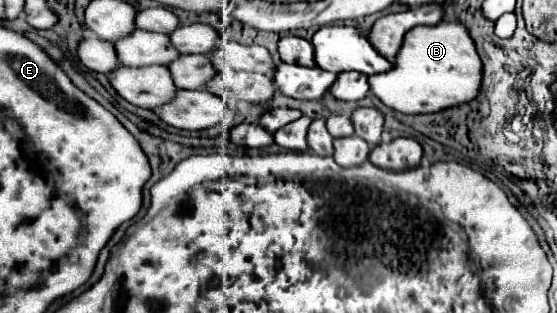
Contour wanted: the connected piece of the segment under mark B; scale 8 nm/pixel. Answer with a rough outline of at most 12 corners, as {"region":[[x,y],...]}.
{"region":[[461,23],[415,27],[369,77],[391,109],[467,103],[481,59]]}

